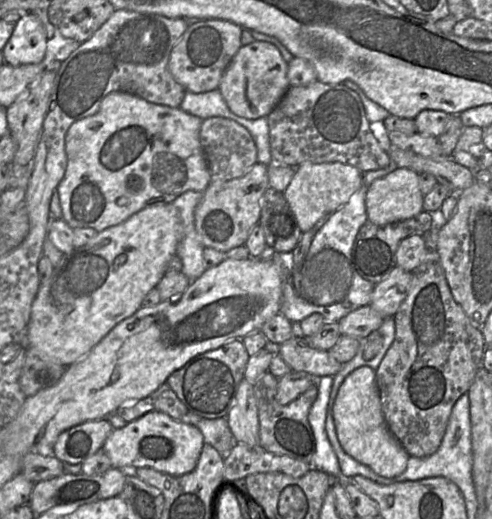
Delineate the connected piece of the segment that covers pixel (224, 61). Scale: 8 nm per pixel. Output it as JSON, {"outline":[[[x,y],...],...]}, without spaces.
{"outline":[[[207,20],[190,23],[188,29],[173,47],[168,63],[175,80],[188,92],[203,93],[218,89],[222,76],[243,46],[243,28],[225,20]]]}

